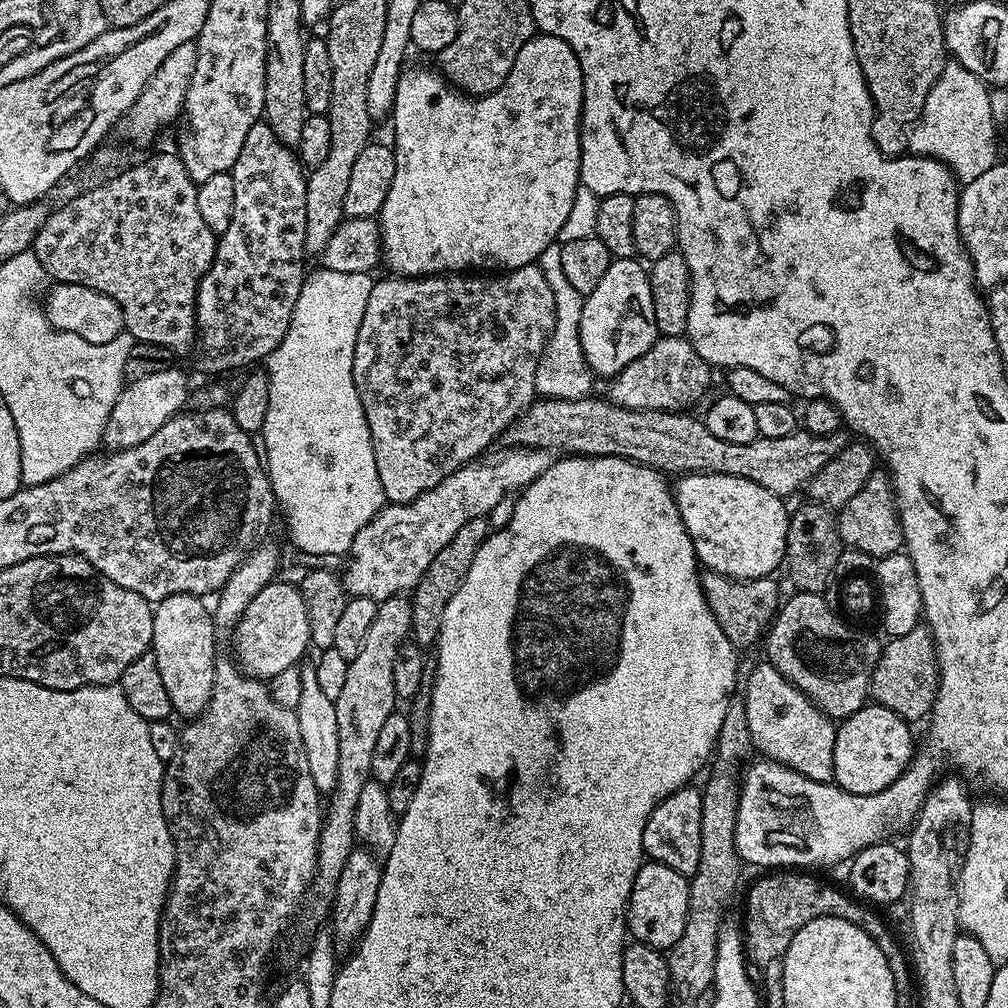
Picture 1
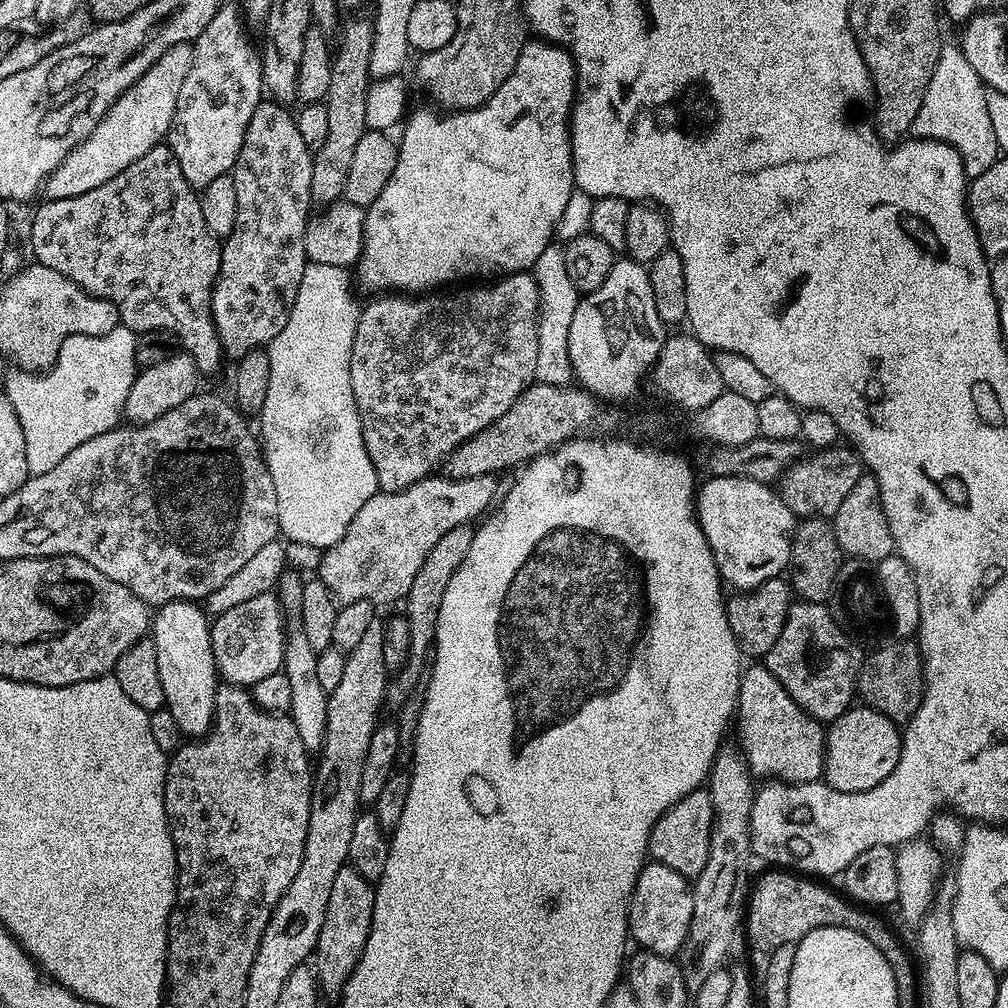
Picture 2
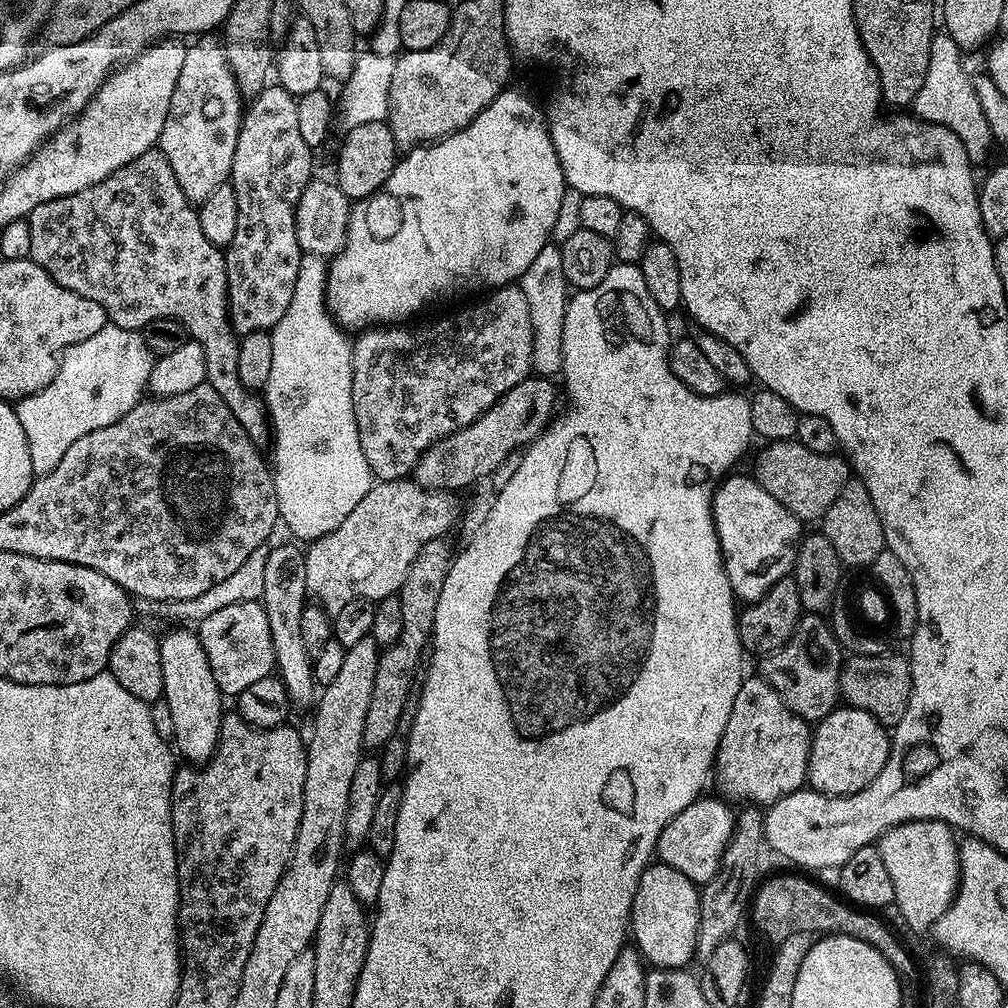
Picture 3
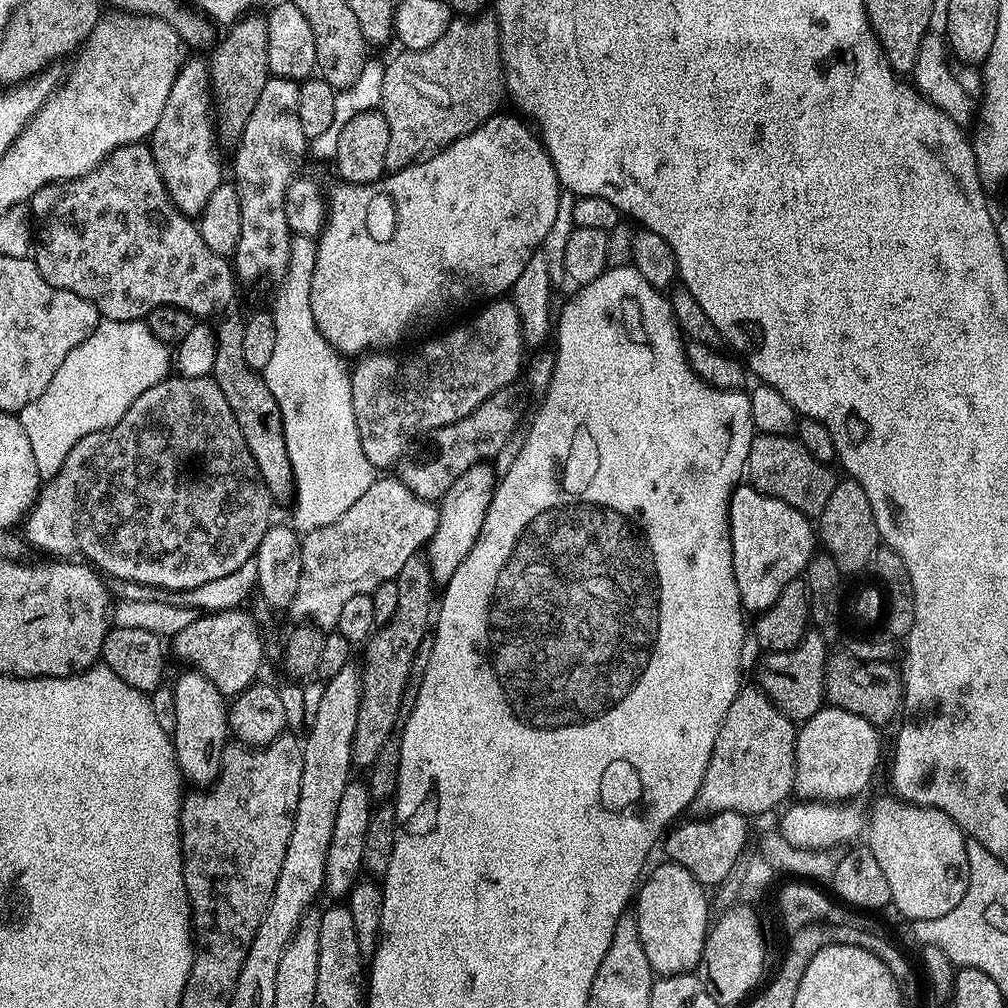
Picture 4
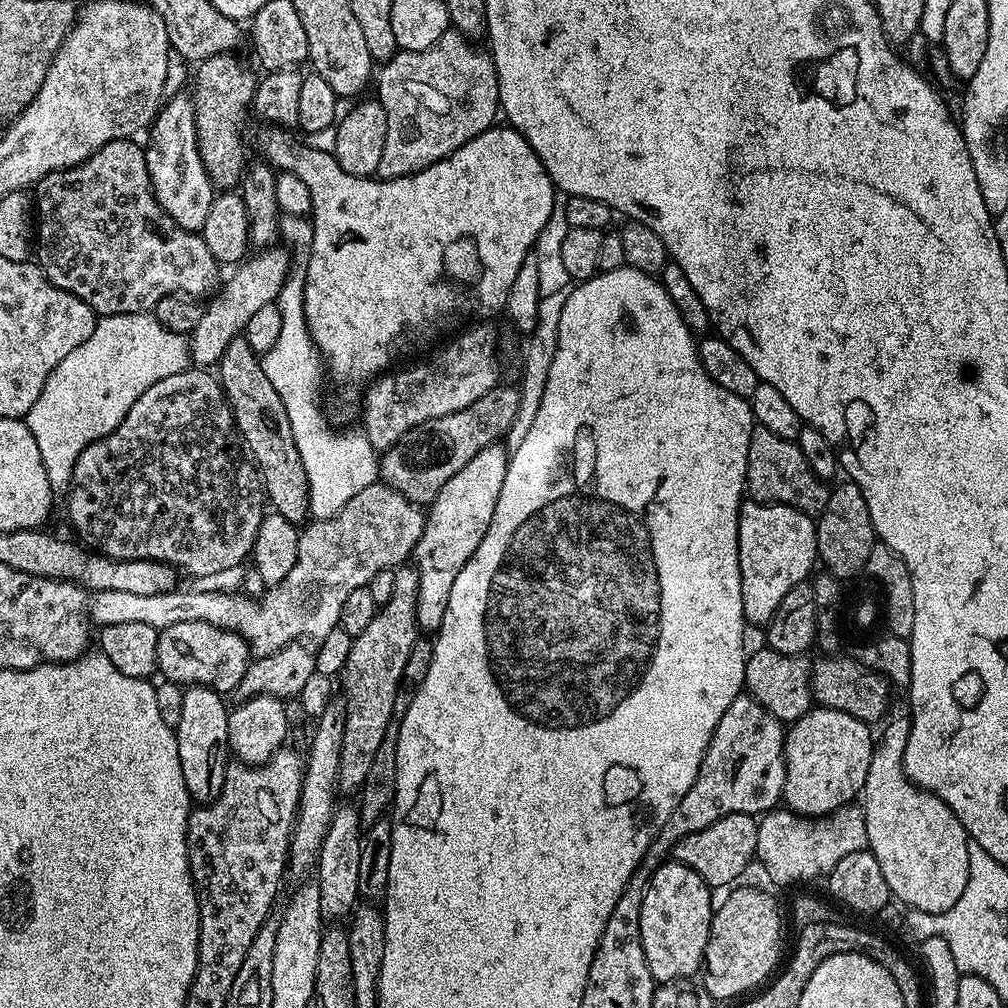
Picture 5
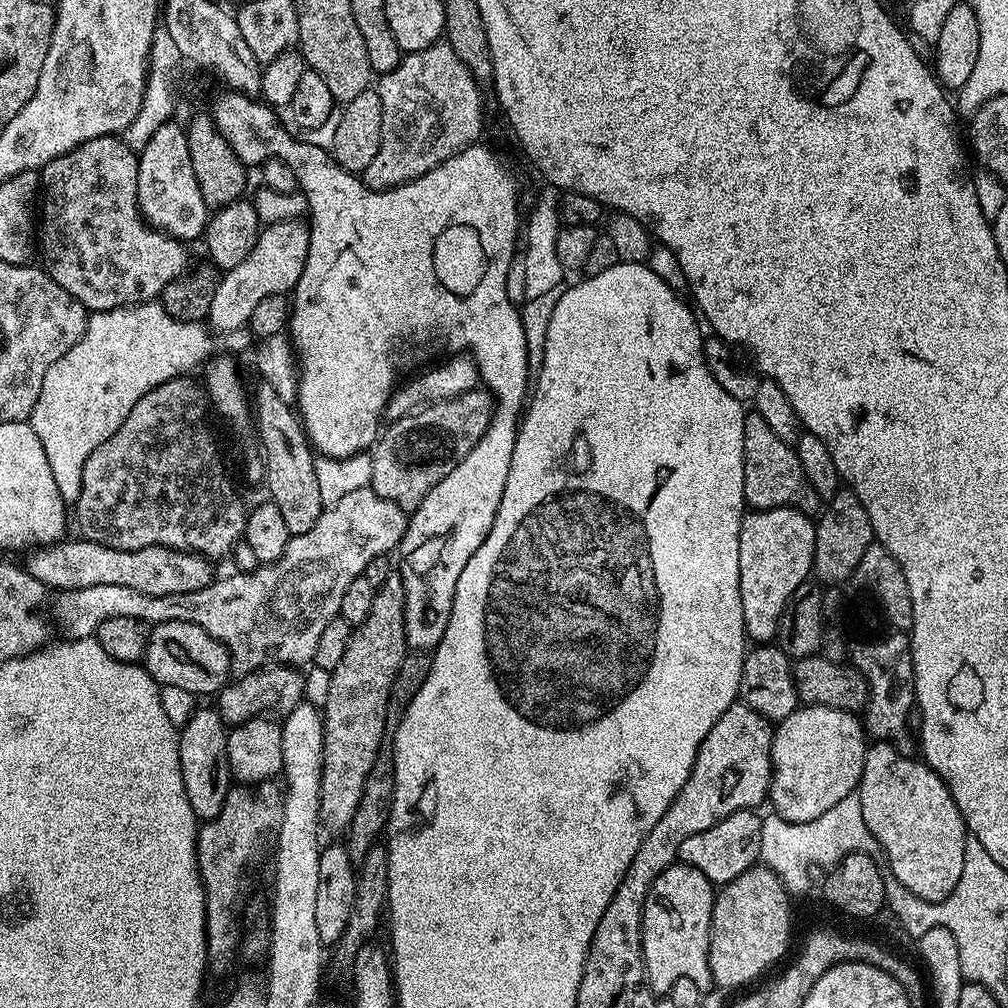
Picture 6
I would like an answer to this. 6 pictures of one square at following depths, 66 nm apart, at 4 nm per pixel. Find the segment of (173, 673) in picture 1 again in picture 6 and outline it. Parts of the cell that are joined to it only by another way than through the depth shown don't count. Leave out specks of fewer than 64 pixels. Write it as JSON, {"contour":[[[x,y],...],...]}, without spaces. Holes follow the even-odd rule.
{"contour":[[[197,707],[196,713],[186,722],[180,733],[180,761],[182,762],[182,782],[186,786],[186,798],[194,810],[197,821],[213,820],[226,802],[230,787],[228,771],[228,733],[215,707]]]}

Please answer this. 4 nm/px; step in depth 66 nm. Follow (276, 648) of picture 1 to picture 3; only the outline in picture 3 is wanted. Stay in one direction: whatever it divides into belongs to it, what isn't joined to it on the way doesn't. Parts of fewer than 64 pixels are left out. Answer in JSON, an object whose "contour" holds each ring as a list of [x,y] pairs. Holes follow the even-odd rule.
{"contour":[[[260,600],[236,602],[232,606],[225,606],[222,610],[215,611],[214,614],[211,614],[198,624],[198,635],[202,642],[202,646],[206,650],[206,658],[210,662],[210,670],[214,670],[214,682],[218,682],[220,691],[225,697],[229,696],[228,698],[235,698],[240,695],[242,690],[246,690],[246,686],[258,682],[258,678],[266,678],[267,676],[273,675],[274,669],[276,668],[276,659],[274,658],[274,642],[270,634],[270,618],[266,616],[266,610]]]}

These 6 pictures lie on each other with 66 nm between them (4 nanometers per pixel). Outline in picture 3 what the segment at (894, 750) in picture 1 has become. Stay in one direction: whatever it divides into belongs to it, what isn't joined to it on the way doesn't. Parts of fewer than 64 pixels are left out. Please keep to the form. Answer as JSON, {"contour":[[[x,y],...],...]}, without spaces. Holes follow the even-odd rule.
{"contour":[[[838,706],[815,725],[808,759],[807,783],[827,796],[849,796],[874,782],[882,774],[892,749],[890,732],[866,710]]]}

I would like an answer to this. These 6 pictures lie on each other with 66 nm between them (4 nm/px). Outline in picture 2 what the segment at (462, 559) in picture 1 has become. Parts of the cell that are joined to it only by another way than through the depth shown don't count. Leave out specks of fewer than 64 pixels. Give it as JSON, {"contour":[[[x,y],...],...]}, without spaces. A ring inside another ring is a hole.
{"contour":[[[471,523],[454,526],[454,530],[446,530],[442,538],[434,545],[434,550],[426,554],[426,562],[422,562],[422,570],[418,570],[418,578],[414,578],[414,586],[410,586],[406,597],[406,615],[410,622],[410,650],[407,665],[396,672],[388,681],[388,689],[384,694],[387,707],[399,710],[406,698],[421,683],[426,672],[424,655],[429,655],[430,649],[436,642],[436,626],[438,624],[438,610],[442,608],[442,594],[446,594],[446,586],[450,586],[450,578],[462,566],[462,558],[466,558],[466,550],[470,550],[470,542],[474,542],[474,528]]]}

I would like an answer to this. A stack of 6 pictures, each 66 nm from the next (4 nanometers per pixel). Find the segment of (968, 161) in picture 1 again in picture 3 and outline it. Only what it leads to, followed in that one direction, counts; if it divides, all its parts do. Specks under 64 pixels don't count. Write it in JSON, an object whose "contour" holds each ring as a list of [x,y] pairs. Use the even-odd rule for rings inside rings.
{"contour":[[[945,32],[933,36],[930,46],[930,61],[926,70],[926,79],[916,95],[912,105],[915,115],[929,124],[946,126],[958,134],[966,146],[967,156],[974,164],[984,161],[994,139],[991,128],[980,108],[977,92],[973,86],[970,72],[962,64],[962,49]]]}

